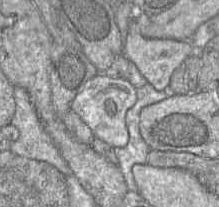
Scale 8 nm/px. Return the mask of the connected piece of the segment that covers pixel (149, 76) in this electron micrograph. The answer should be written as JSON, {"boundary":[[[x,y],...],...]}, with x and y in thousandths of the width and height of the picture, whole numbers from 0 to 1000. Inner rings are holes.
{"boundary":[[[598,97],[562,261],[616,309],[680,406],[735,440],[767,420],[785,353],[872,266],[872,208],[658,179],[626,155]]]}

